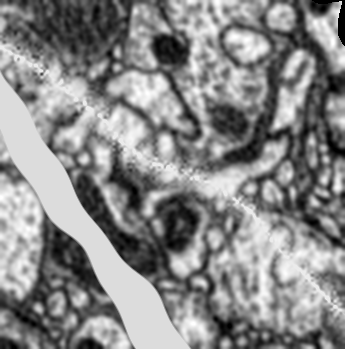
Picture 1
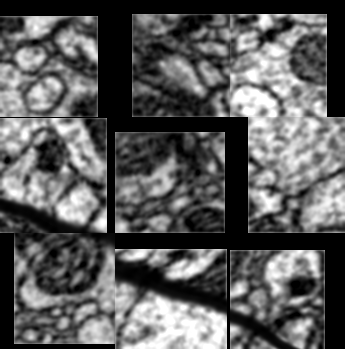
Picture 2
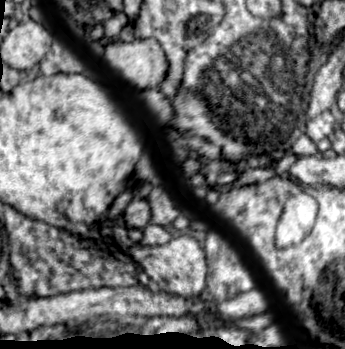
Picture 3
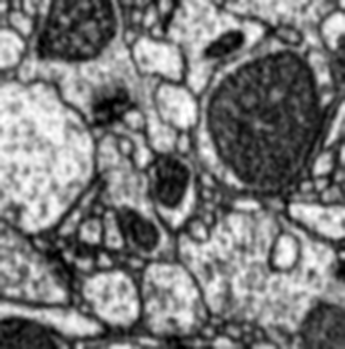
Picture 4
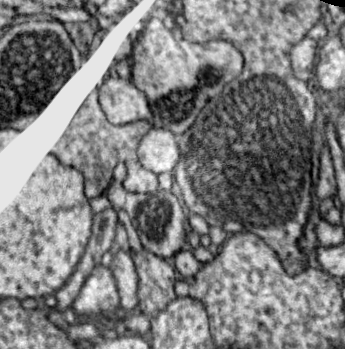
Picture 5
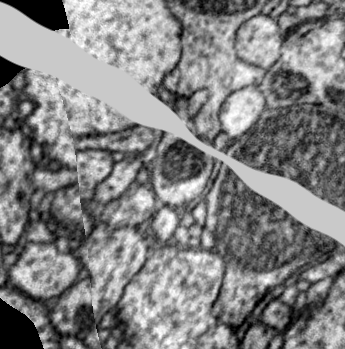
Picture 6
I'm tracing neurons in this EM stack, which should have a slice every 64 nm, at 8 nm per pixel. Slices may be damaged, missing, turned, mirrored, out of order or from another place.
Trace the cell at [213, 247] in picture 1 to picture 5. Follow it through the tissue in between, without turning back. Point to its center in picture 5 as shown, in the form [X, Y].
[186, 264]

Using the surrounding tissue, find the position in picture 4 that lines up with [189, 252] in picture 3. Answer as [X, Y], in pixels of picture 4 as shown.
[127, 284]

